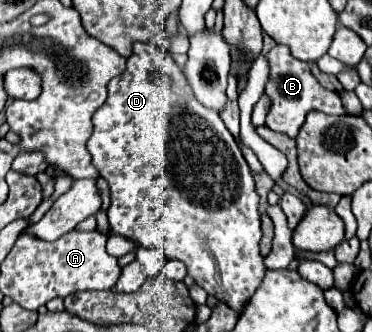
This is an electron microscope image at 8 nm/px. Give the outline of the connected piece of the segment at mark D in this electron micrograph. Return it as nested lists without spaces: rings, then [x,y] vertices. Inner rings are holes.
[[[135,42],[133,44],[133,52],[127,58],[127,68],[125,72],[109,82],[109,96],[105,100],[105,104],[95,112],[93,116],[93,134],[87,142],[87,150],[93,156],[93,164],[99,170],[99,176],[107,180],[109,190],[111,190],[111,206],[107,210],[109,216],[109,224],[113,234],[121,234],[131,238],[133,242],[141,244],[143,248],[157,248],[165,254],[167,260],[181,260],[187,266],[187,274],[195,280],[197,286],[201,286],[209,296],[215,296],[217,300],[229,304],[233,310],[243,312],[243,306],[247,304],[247,298],[251,298],[251,294],[255,294],[255,290],[259,288],[259,282],[263,280],[267,266],[265,266],[265,258],[259,254],[259,240],[261,240],[261,222],[259,222],[259,194],[255,190],[255,180],[253,174],[239,150],[237,140],[233,138],[233,134],[227,130],[227,126],[223,124],[223,120],[219,118],[219,114],[207,106],[203,106],[193,94],[191,94],[191,86],[183,74],[183,70],[173,62],[173,58],[163,52],[155,42]]]

